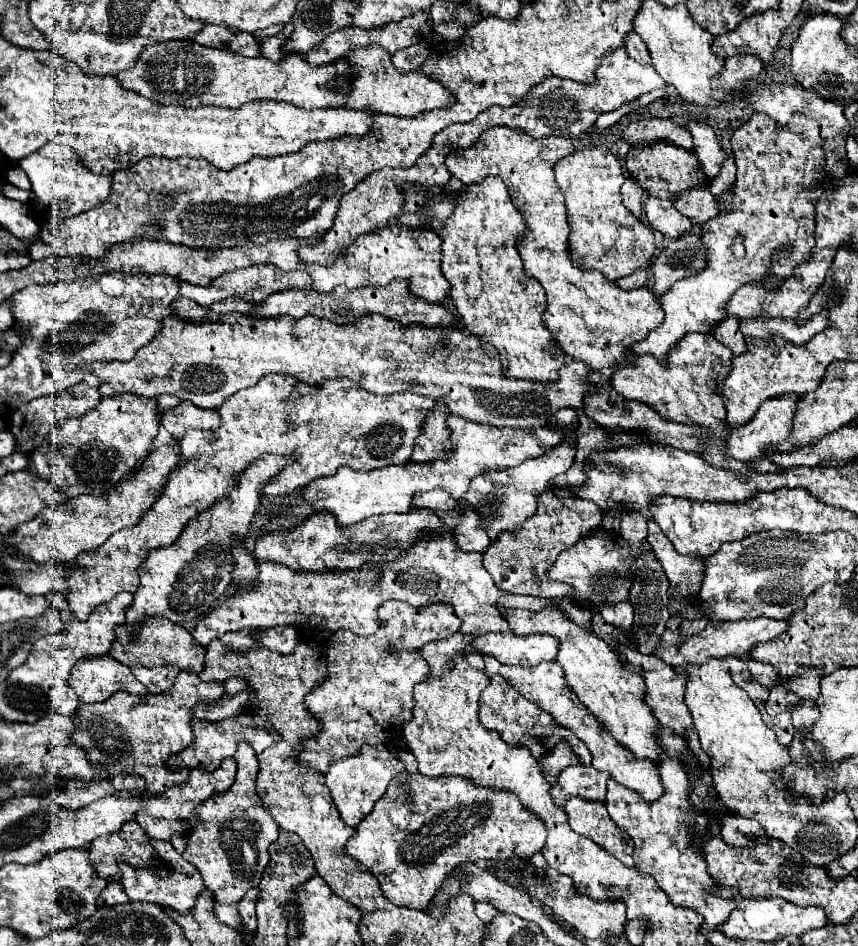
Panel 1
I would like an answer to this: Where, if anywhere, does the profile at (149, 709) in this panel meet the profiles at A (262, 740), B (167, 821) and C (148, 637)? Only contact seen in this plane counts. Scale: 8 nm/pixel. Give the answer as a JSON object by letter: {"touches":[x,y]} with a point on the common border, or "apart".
{"A":{"touches":[185,749]},"B":{"touches":[165,791]},"C":{"touches":[174,682]}}

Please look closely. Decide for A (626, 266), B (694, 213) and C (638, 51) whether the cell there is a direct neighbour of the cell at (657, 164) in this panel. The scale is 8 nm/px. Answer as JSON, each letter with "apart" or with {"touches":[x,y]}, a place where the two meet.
{"A":{"touches":[624,168]},"B":{"touches":[689,190]},"C":"apart"}

